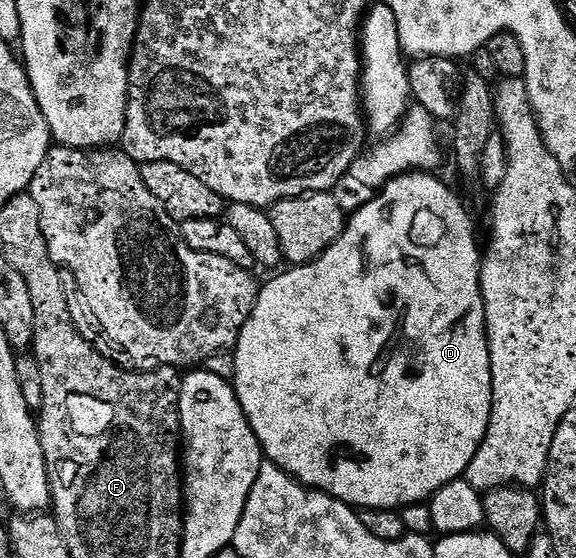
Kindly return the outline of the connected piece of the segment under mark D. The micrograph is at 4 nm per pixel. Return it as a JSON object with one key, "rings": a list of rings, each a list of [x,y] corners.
{"rings":[[[414,171],[405,176],[395,176],[384,188],[378,189],[372,196],[375,197],[368,204],[363,204],[355,213],[353,211],[350,213],[341,238],[337,238],[337,242],[333,246],[325,249],[323,255],[311,261],[310,264],[288,267],[286,269],[288,272],[280,271],[278,273],[280,276],[276,280],[271,280],[268,284],[264,283],[260,287],[259,297],[253,306],[253,314],[249,314],[249,318],[239,335],[239,340],[233,349],[233,357],[235,356],[233,387],[241,402],[243,412],[247,415],[247,421],[250,422],[255,436],[259,439],[259,446],[263,449],[264,457],[270,463],[276,464],[278,468],[285,470],[294,480],[306,484],[308,488],[313,488],[316,492],[323,492],[326,496],[331,496],[343,504],[349,504],[356,510],[374,510],[376,508],[402,510],[410,504],[422,504],[430,501],[435,492],[441,490],[441,486],[460,479],[466,473],[469,462],[473,462],[473,458],[487,433],[489,418],[491,417],[491,351],[487,345],[487,319],[483,305],[483,287],[479,281],[481,244],[475,241],[475,228],[471,225],[471,216],[467,213],[466,206],[435,177],[435,174]]]}

